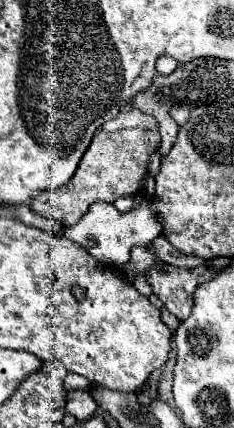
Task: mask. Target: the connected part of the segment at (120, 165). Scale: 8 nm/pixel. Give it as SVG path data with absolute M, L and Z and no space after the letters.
M121 129L115 133L97 131L89 149L85 151L79 169L73 179L59 189L45 191L31 201L31 209L41 217L49 217L63 227L73 227L95 201L113 203L119 197L133 197L143 187L143 179L149 169L153 149L159 149L161 135L155 131L155 145L147 131L143 129Z

